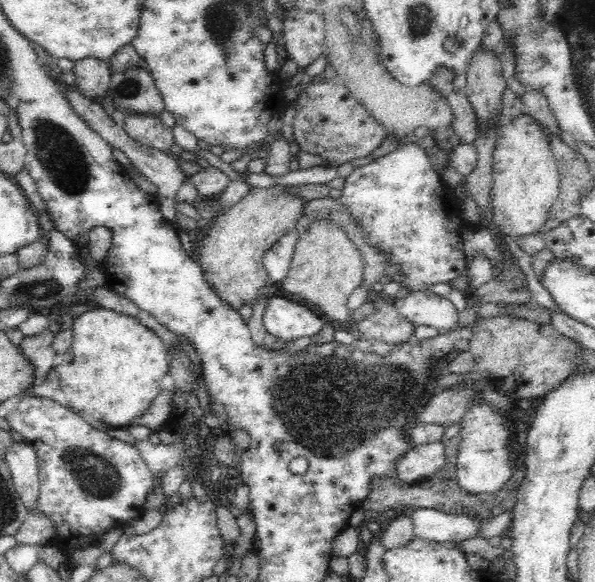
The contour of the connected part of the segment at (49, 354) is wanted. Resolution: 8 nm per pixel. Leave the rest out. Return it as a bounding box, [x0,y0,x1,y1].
[20,330,59,387]

